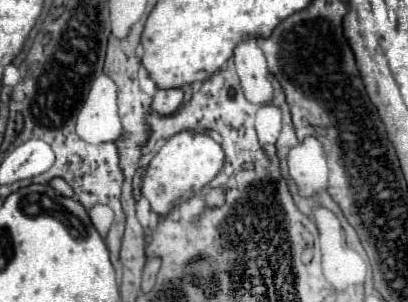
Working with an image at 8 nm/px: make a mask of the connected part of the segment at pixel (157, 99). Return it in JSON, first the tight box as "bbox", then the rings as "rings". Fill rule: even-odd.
{"bbox":[153,89,183,113],"rings":[[[159,89],[153,97],[155,113],[175,113],[183,103],[183,89]]]}

